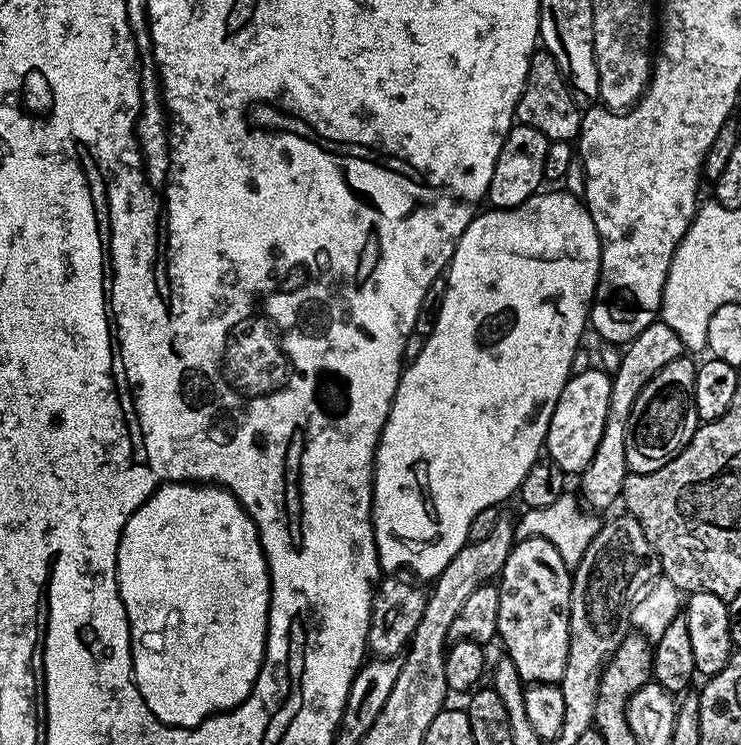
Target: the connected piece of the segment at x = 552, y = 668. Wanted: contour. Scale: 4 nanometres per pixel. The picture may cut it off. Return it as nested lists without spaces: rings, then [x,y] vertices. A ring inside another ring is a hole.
[[[541,536],[517,539],[506,558],[506,566],[502,566],[500,571],[498,587],[498,640],[504,643],[503,651],[529,685],[559,685],[568,657],[568,611],[572,597],[572,572],[566,562],[562,562],[562,554],[558,554],[558,550],[554,550],[554,546]]]

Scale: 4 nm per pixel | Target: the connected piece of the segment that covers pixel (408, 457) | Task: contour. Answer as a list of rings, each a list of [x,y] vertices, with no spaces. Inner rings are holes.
[[[541,190],[526,202],[522,202],[522,206],[514,206],[513,208],[492,208],[487,211],[488,212],[481,211],[472,219],[470,226],[466,226],[462,238],[456,243],[456,249],[452,255],[452,262],[446,269],[448,289],[444,295],[444,301],[440,307],[438,322],[434,326],[434,330],[426,337],[414,331],[406,338],[406,347],[403,350],[403,356],[407,364],[403,371],[401,371],[398,390],[392,399],[392,409],[388,415],[388,420],[384,423],[384,429],[380,431],[380,441],[376,447],[376,463],[372,469],[372,525],[374,526],[376,553],[380,559],[381,569],[383,569],[385,573],[392,574],[397,571],[395,568],[409,568],[409,570],[413,572],[413,574],[411,573],[413,577],[421,576],[421,578],[416,578],[419,578],[421,581],[425,580],[424,582],[431,582],[435,580],[436,577],[440,576],[442,570],[446,570],[450,558],[454,558],[454,554],[458,554],[458,550],[462,550],[465,544],[469,543],[468,531],[470,530],[470,522],[474,522],[474,514],[479,514],[480,511],[486,510],[487,508],[495,508],[503,505],[503,500],[508,500],[511,496],[513,499],[513,497],[519,493],[522,478],[526,478],[526,470],[530,470],[530,466],[534,466],[534,462],[541,459],[544,439],[548,436],[550,418],[554,414],[554,406],[558,402],[558,398],[562,394],[562,390],[566,386],[569,376],[571,376],[570,362],[573,361],[576,348],[581,347],[582,340],[580,340],[580,335],[583,334],[584,328],[586,332],[586,325],[590,320],[592,298],[596,294],[596,285],[600,282],[600,239],[598,238],[598,230],[590,218],[587,204],[584,203],[579,195],[571,196],[568,192],[547,192],[547,190]]]

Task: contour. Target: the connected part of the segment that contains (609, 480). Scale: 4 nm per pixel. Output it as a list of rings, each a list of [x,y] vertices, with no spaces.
[[[657,318],[652,321],[642,334],[635,336],[623,349],[624,357],[620,360],[616,372],[611,373],[612,389],[610,390],[610,406],[606,410],[606,426],[602,426],[602,442],[598,442],[598,450],[594,450],[594,458],[590,458],[590,466],[579,477],[580,492],[583,503],[589,509],[608,508],[612,503],[621,499],[624,490],[624,479],[630,475],[626,462],[626,426],[630,418],[630,410],[642,394],[642,386],[666,366],[666,362],[674,362],[674,358],[685,355],[684,343],[666,326],[664,321]]]

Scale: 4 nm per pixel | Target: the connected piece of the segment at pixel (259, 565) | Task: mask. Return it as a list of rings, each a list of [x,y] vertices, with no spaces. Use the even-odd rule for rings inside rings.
[[[173,482],[161,484],[150,499],[142,502],[134,514],[126,522],[122,530],[122,538],[118,542],[116,555],[116,577],[120,587],[120,597],[128,619],[128,638],[132,658],[132,678],[146,702],[146,706],[156,718],[171,728],[197,728],[206,718],[218,712],[228,712],[237,708],[252,692],[254,682],[260,673],[264,661],[264,647],[268,637],[268,611],[270,610],[270,594],[272,583],[268,577],[268,563],[264,557],[264,547],[260,544],[260,535],[250,514],[227,492],[213,483]]]

